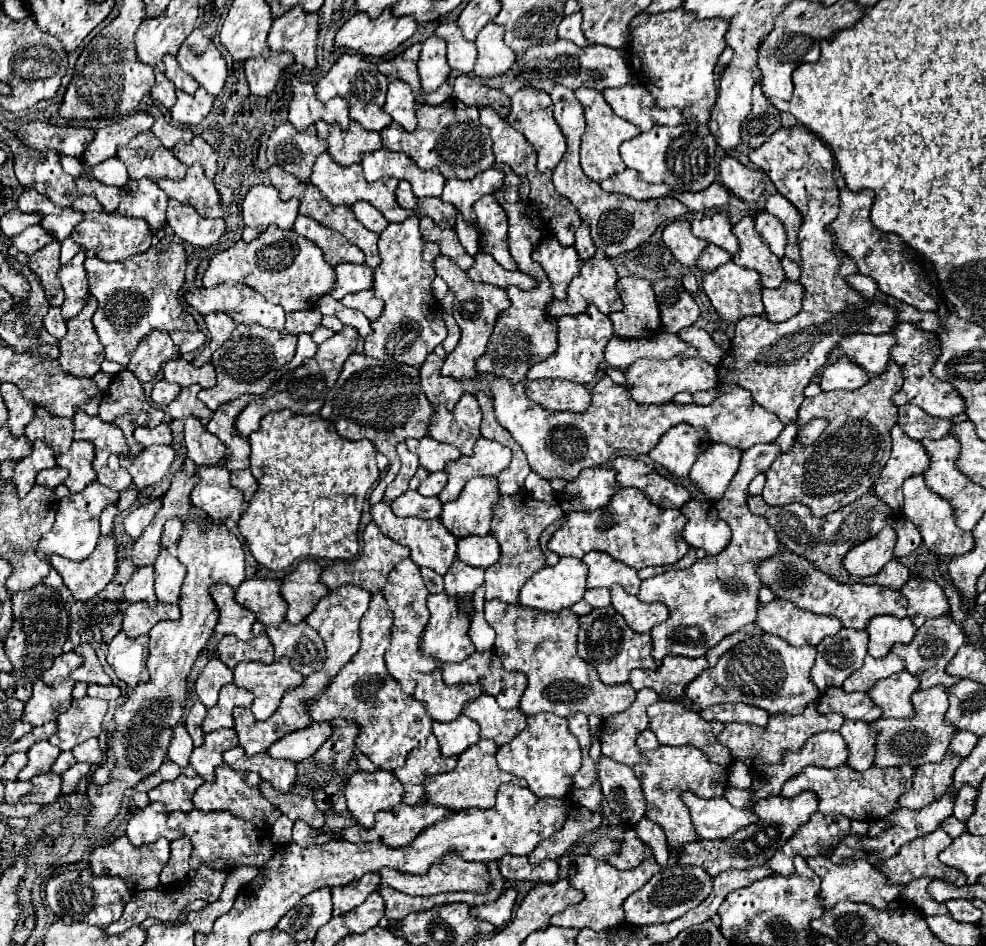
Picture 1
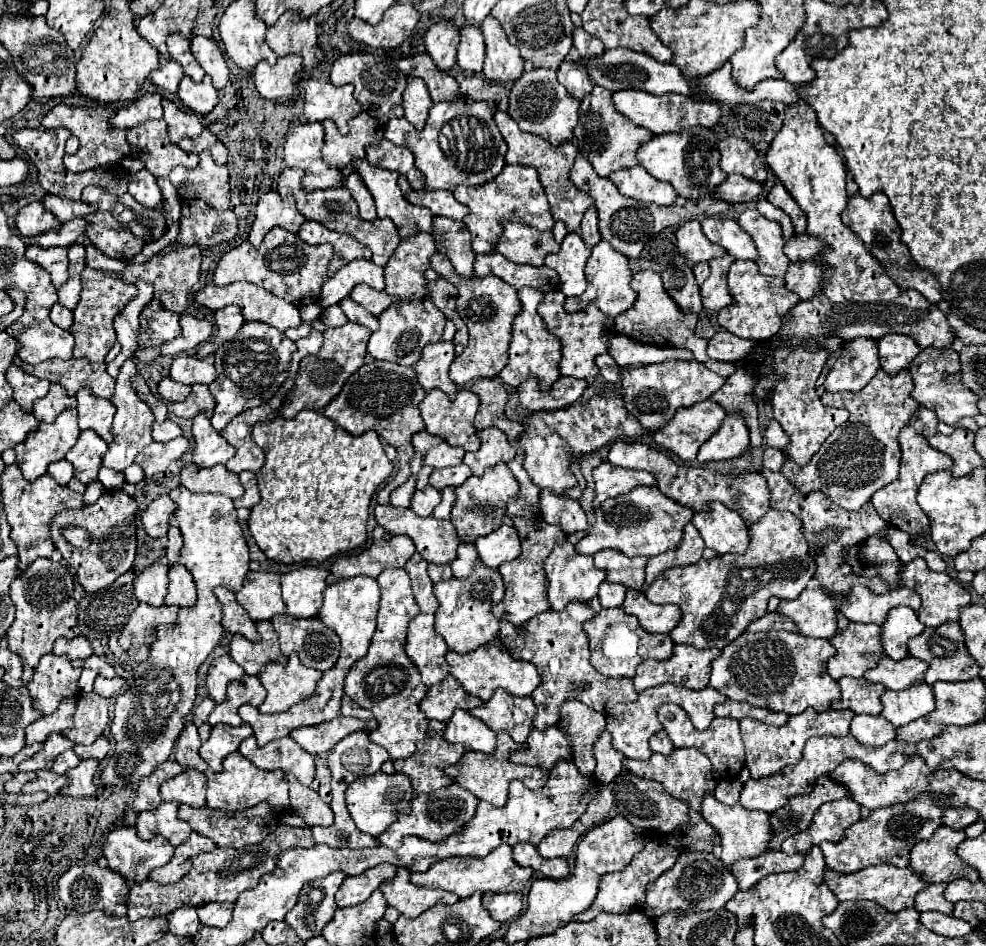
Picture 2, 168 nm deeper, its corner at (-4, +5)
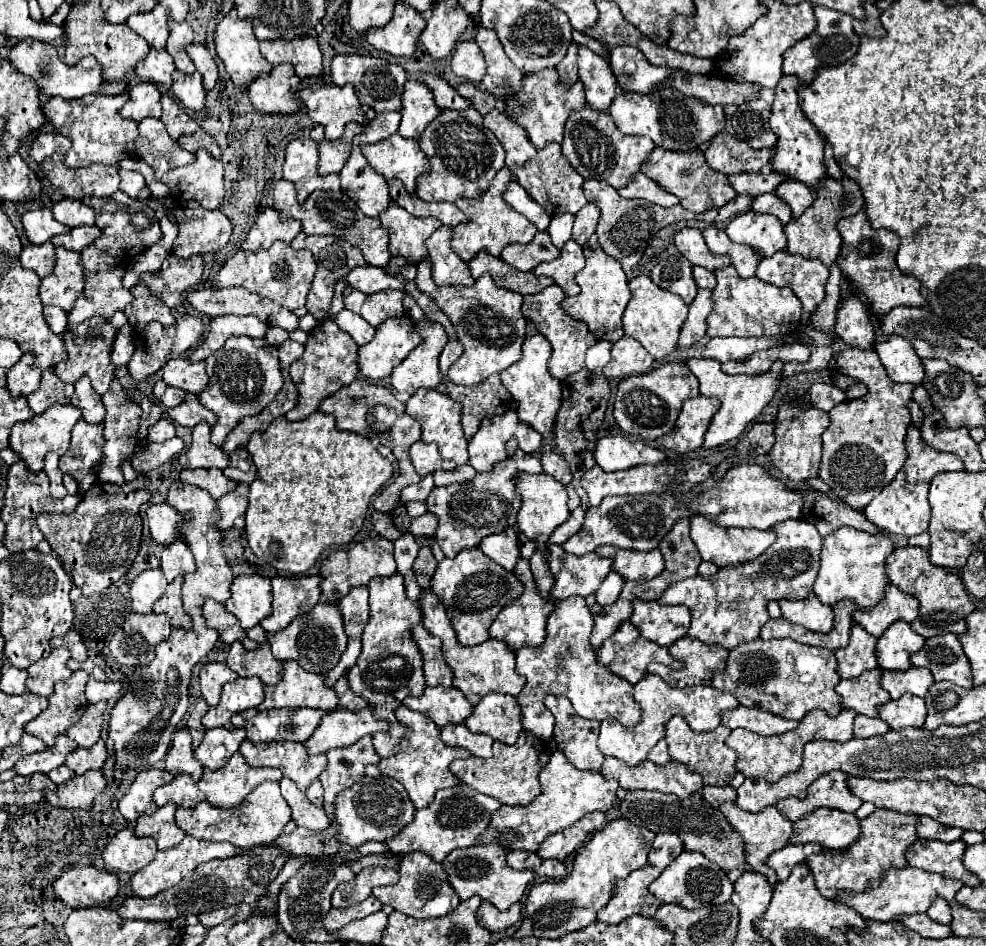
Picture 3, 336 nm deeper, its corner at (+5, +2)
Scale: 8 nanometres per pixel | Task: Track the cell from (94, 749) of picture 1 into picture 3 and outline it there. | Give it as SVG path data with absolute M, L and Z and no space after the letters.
M100 739L94 747L90 749L76 749L66 757L66 767L72 769L76 775L84 775L86 771L92 769L102 769L102 765L108 759L108 751L106 751L106 743L104 739Z

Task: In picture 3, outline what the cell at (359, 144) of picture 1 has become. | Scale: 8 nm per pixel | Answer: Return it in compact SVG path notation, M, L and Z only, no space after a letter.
M348 123L346 125L346 131L340 139L336 141L330 141L324 137L324 127L316 125L312 131L310 131L310 137L318 143L318 173L320 175L328 175L328 173L338 173L346 159L350 157L350 149L352 149L352 137L356 133L362 131L362 125L358 123Z

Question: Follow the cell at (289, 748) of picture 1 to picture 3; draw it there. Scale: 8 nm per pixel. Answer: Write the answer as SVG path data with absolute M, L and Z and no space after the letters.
M372 707L360 711L336 709L322 717L316 733L304 745L308 753L318 755L334 747L348 747L368 733L386 731L386 729L388 729L388 721L376 719Z

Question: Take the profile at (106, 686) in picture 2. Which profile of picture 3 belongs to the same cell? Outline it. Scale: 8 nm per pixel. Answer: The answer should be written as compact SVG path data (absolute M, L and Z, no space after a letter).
M94 677L88 679L86 683L86 697L90 703L98 703L98 701L112 701L116 697L122 695L122 683L114 683L114 681L96 681Z

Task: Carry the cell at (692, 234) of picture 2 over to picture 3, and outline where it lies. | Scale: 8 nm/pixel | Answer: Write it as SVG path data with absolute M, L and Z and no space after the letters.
M682 229L676 233L674 237L678 251L692 263L692 265L700 265L706 267L710 271L718 271L726 265L730 265L730 259L726 255L712 255L712 251L708 249L702 231L700 229Z

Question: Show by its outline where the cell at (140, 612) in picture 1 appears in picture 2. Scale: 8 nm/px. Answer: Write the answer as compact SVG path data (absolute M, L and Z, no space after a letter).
M139 604L129 622L123 626L121 636L119 636L119 644L123 650L129 648L139 648L143 644L151 644L153 642L153 630L157 624L173 624L177 620L177 606L147 606L147 604Z

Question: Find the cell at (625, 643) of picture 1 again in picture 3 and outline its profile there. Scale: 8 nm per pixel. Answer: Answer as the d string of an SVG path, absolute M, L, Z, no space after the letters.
M630 621L620 625L620 629L604 641L604 645L596 651L596 657L600 663L610 667L612 673L624 677L632 685L644 679L652 661L664 663L675 670L684 666L682 662L672 659L666 647L644 639Z

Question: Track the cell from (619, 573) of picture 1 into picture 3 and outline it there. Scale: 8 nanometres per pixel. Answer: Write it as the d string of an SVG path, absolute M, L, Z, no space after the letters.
M604 545L596 549L600 557L612 557L612 569L630 581L648 581L658 577L664 571L664 557L660 549L652 551L636 551L636 549L620 549L612 545Z

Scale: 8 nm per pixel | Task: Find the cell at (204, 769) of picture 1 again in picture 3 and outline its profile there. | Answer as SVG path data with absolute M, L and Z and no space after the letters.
M222 727L206 729L206 735L202 743L194 749L194 755L202 767L220 769L238 751L244 739L246 739L244 729L234 729L234 731L228 731Z

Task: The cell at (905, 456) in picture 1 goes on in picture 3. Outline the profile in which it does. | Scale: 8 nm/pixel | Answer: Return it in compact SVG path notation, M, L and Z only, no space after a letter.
M910 423L908 435L906 435L906 449L908 449L908 461L904 469L896 475L896 479L882 489L880 495L876 495L864 509L864 515L870 523L874 523L878 529L890 533L890 535L902 535L902 537L912 537L920 535L928 529L930 521L930 507L928 507L928 489L930 481L936 473L942 471L964 471L964 463L952 455L952 453L940 453L932 449L930 445L924 443L920 437L920 429Z

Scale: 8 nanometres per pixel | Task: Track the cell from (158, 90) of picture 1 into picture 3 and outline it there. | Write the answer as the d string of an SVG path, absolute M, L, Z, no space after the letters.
M150 49L150 53L134 67L140 79L158 85L158 89L164 93L170 91L174 69L174 61L166 49Z

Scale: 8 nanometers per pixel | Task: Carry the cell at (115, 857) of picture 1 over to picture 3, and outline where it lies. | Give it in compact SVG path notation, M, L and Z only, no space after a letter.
M126 827L104 849L104 869L132 875L152 863L156 851L156 841L152 841L152 837L136 837L134 827Z

